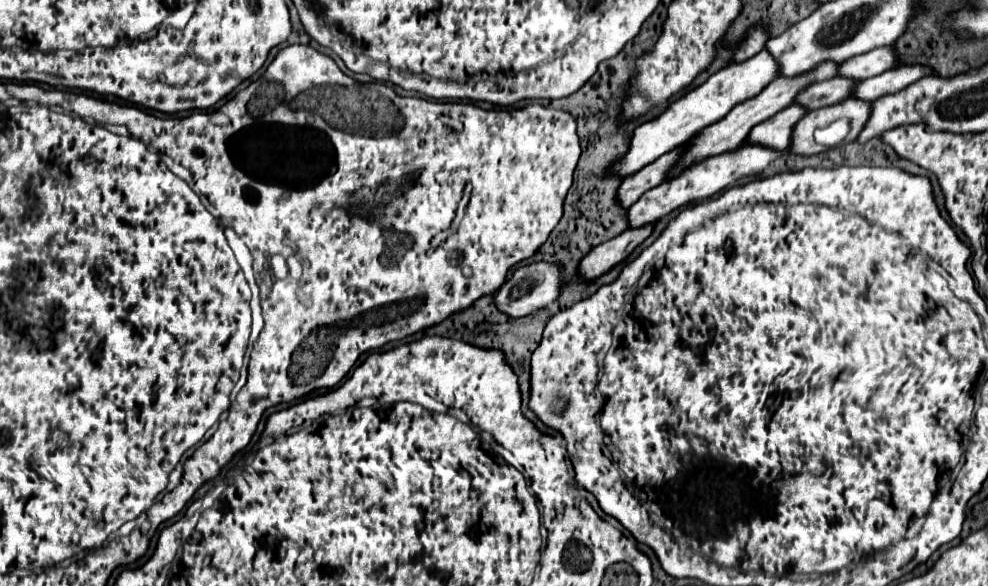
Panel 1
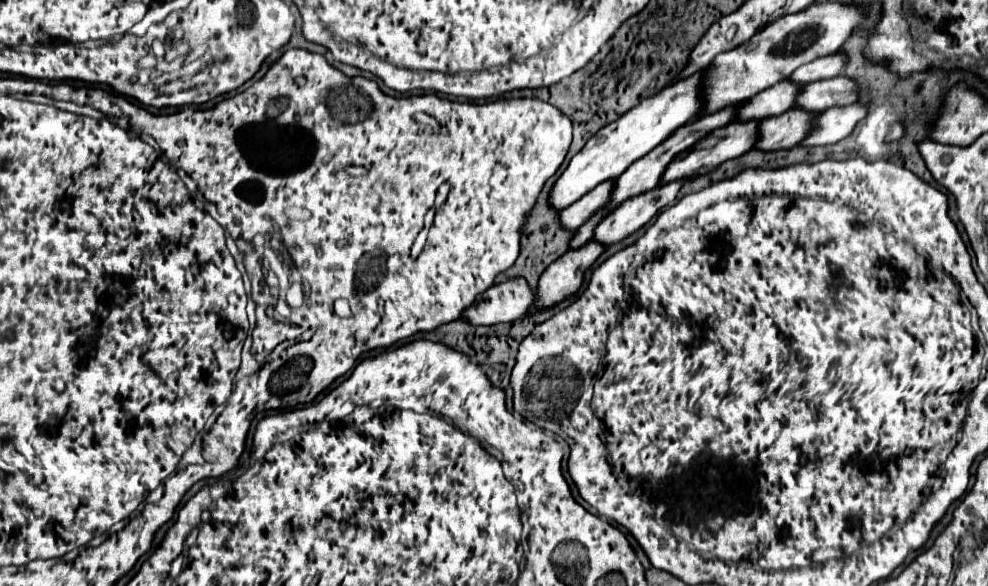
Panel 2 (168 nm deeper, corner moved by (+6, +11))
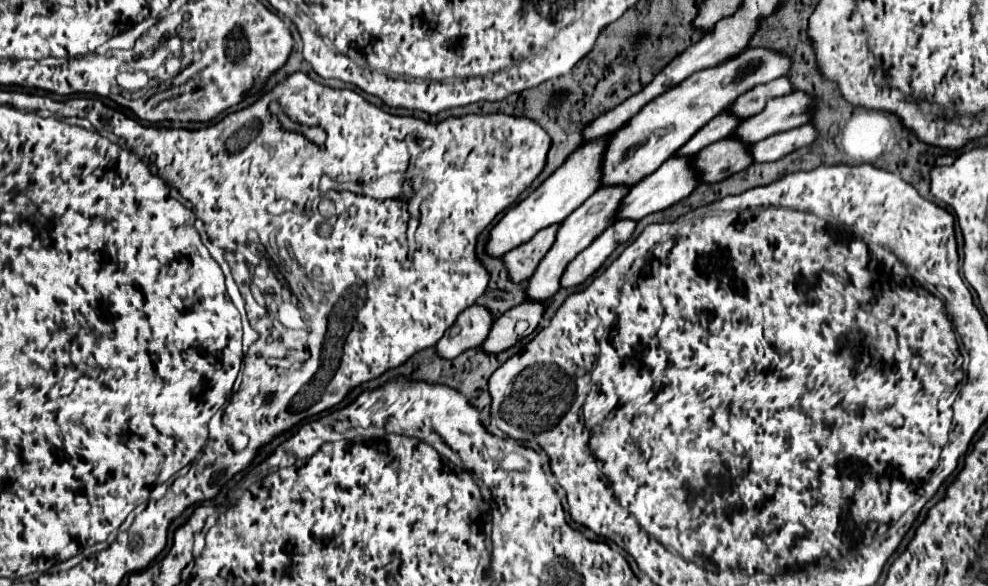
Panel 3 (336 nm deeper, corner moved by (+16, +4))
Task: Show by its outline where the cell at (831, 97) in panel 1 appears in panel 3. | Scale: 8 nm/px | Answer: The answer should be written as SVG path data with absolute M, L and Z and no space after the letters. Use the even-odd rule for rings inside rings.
M726 113L716 115L716 119L706 123L700 131L696 131L696 135L692 135L692 139L688 139L688 143L684 143L684 147L680 147L676 157L692 157L698 151L702 151L704 147L708 147L710 143L716 143L724 137L730 137L740 121L742 119L738 119L734 115L726 115Z

